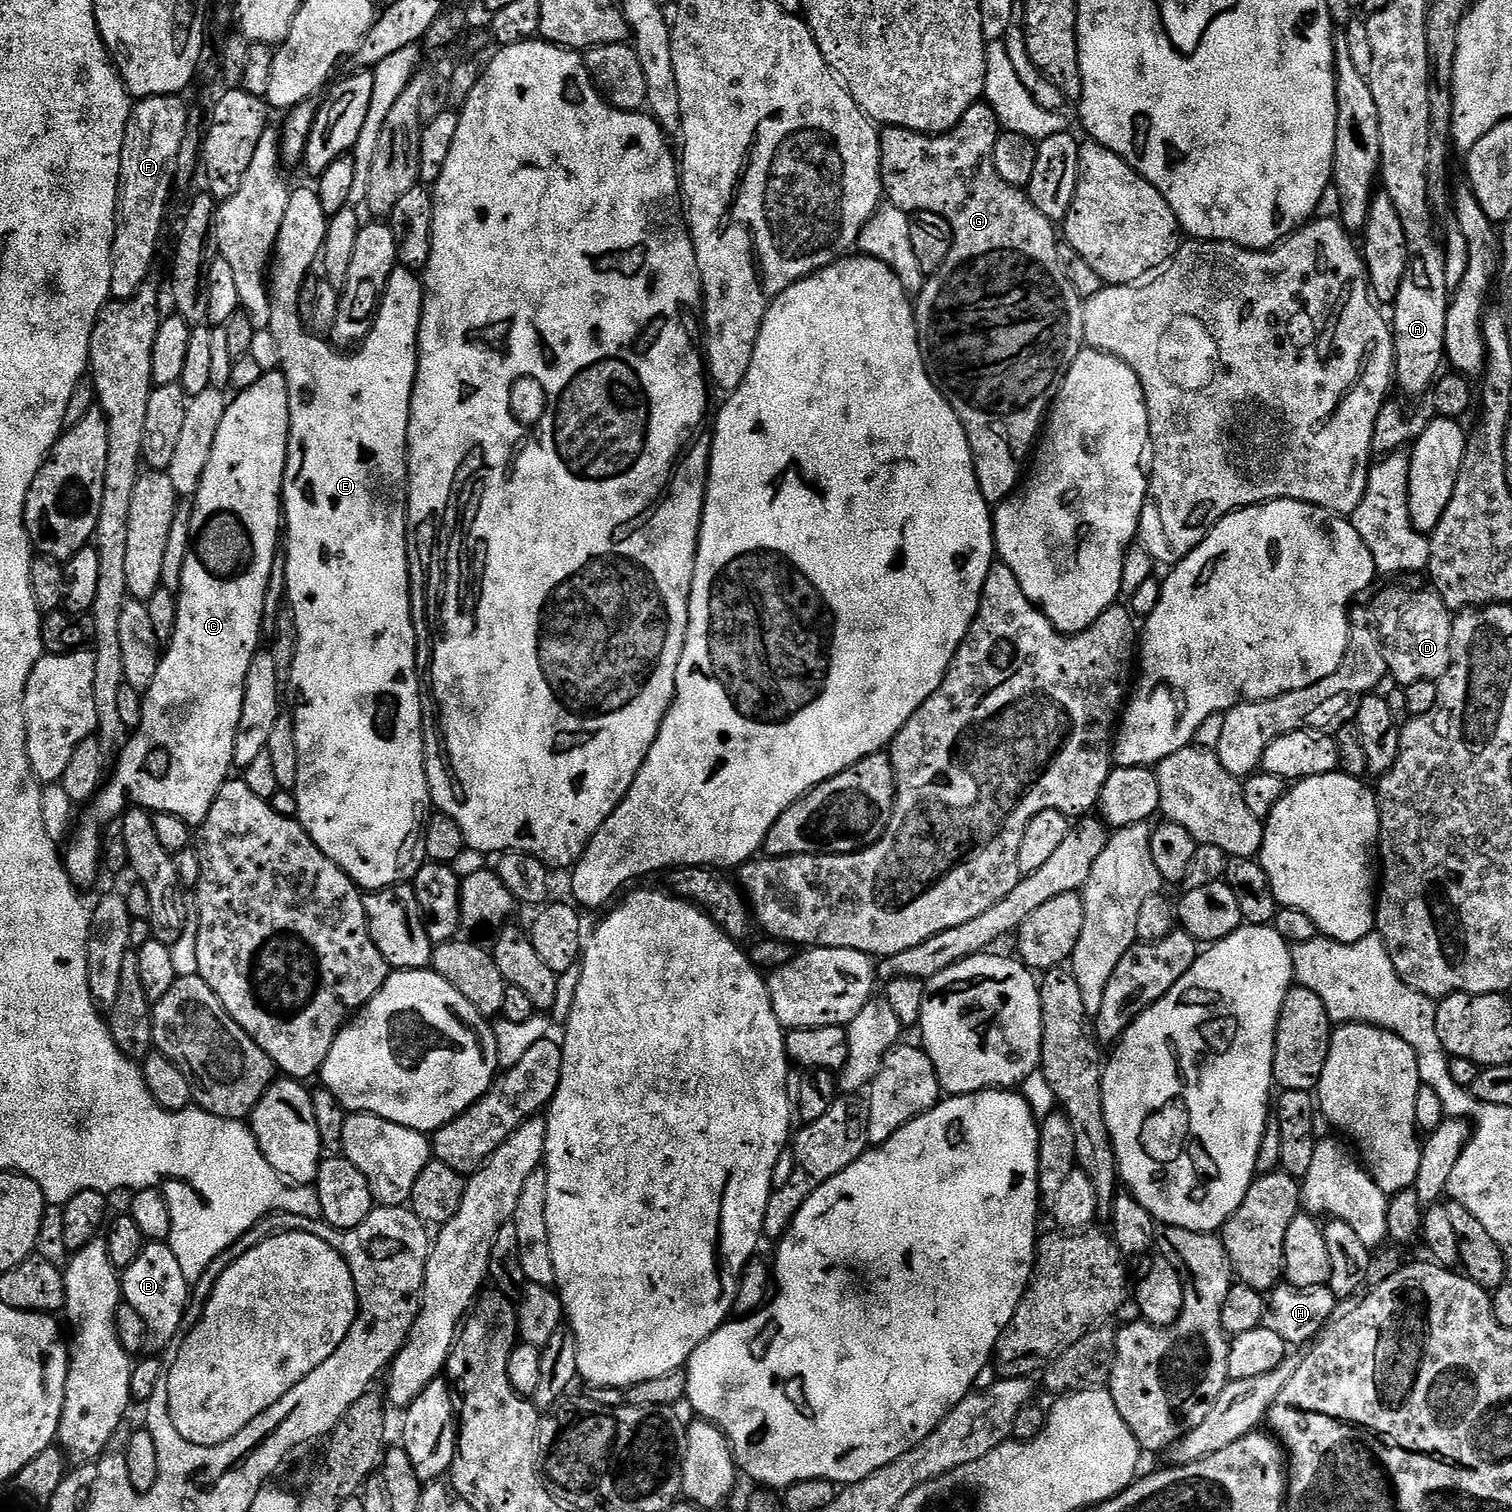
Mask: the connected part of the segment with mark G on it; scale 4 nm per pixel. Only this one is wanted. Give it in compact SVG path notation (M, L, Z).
M981 102L970 106L970 110L966 110L966 114L962 114L962 118L949 132L925 134L911 132L905 128L890 127L885 127L880 132L880 182L887 203L898 206L909 214L917 212L938 214L942 218L946 218L946 222L950 222L952 227L952 249L946 262L942 262L939 270L931 273L925 279L924 289L918 293L914 300L916 337L924 359L924 369L928 371L928 377L934 382L934 386L939 392L944 395L946 402L954 410L954 414L958 414L958 418L964 423L966 438L970 442L970 450L972 451L972 461L976 467L978 486L982 490L985 500L992 506L1001 504L1008 499L1021 483L1026 461L1041 435L1046 413L1049 411L1056 393L1060 391L1060 384L1064 381L1064 375L1070 370L1074 358L1078 358L1078 354L1085 347L1084 327L1082 326L1084 306L1079 294L1074 290L1074 286L1070 286L1070 282L1058 262L1057 225L1048 220L1046 214L1042 214L1042 210L1038 210L1038 206L1034 206L1027 191L1002 182L1002 178L998 178L998 170L994 170L994 142L1000 137L1001 131L994 110L986 102Z

